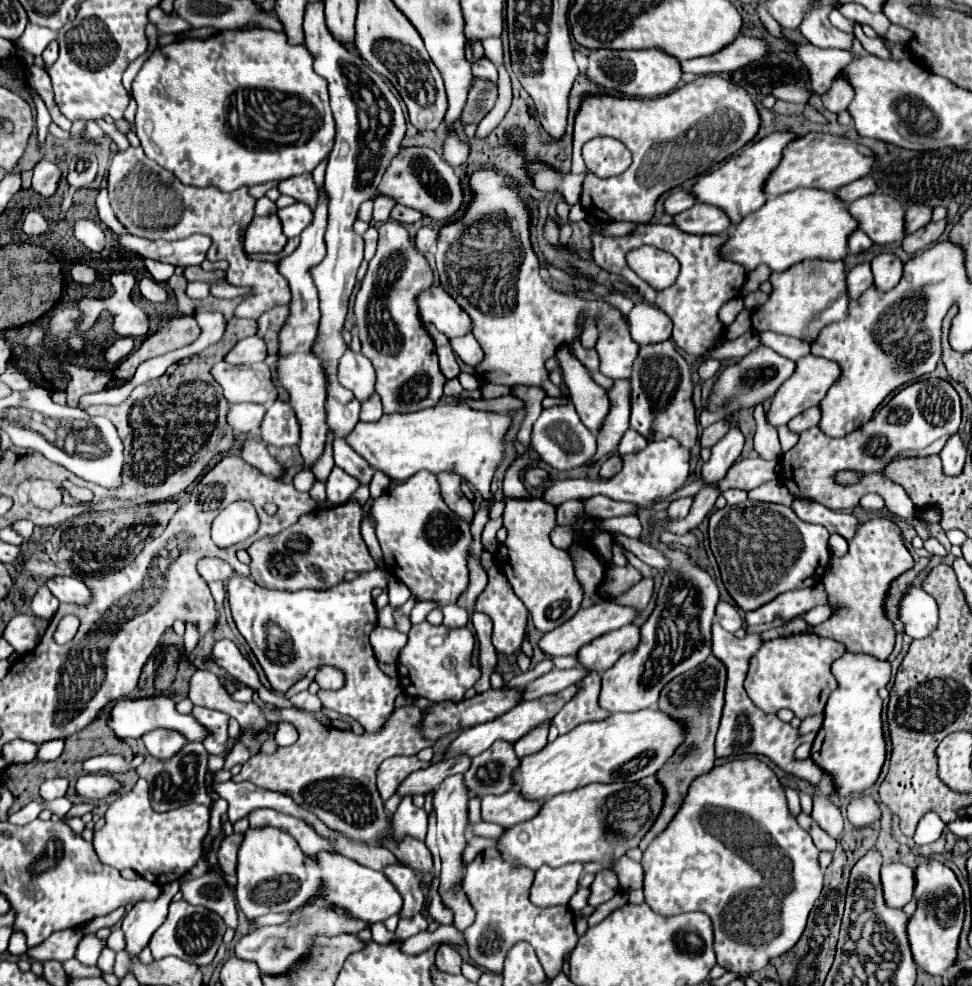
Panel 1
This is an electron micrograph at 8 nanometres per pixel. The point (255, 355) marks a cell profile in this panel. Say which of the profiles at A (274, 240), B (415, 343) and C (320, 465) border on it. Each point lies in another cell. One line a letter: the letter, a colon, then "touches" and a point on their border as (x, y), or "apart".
A: apart
B: apart
C: apart

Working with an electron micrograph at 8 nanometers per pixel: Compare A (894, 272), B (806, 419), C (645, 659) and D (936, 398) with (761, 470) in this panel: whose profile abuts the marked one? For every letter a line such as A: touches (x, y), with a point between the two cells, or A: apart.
A: apart
B: apart
C: apart
D: touches (778, 470)

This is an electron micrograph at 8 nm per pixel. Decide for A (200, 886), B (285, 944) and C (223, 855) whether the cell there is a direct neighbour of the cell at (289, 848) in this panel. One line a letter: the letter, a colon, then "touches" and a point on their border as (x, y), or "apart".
A: touches (235, 899)
B: touches (315, 900)
C: touches (236, 855)

